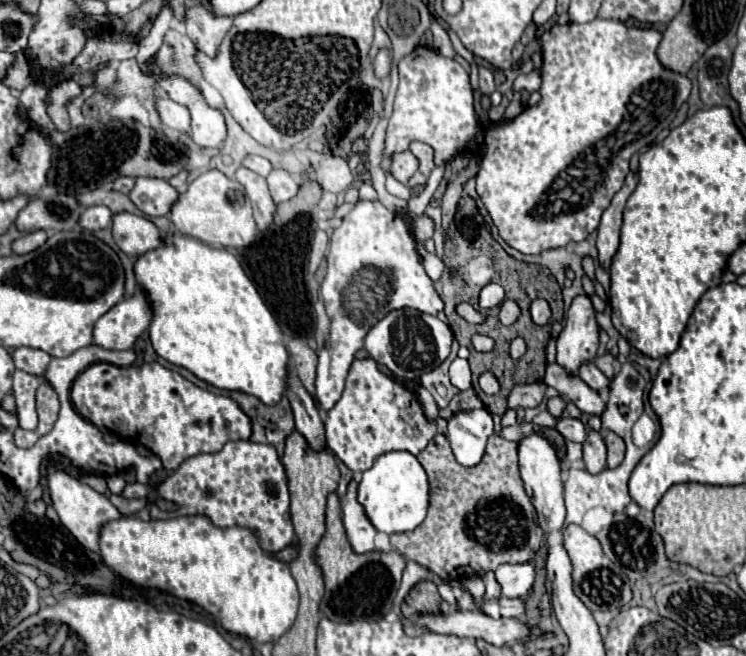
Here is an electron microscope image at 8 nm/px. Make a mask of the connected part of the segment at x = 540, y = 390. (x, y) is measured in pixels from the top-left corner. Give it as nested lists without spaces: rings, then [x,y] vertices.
[[[535,382],[535,384],[517,384],[507,400],[507,408],[517,410],[517,408],[535,408],[543,400],[545,394],[545,384]]]

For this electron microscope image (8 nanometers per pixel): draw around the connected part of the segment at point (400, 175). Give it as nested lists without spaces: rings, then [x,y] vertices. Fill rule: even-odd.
[[[403,152],[403,154],[395,154],[395,156],[393,156],[391,174],[393,174],[399,182],[407,184],[409,178],[417,172],[417,168],[419,168],[419,160],[417,160],[411,152]]]

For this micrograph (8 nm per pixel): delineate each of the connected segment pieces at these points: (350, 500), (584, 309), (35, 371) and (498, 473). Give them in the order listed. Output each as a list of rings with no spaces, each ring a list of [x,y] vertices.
[[[355,480],[349,484],[345,500],[347,500],[347,504],[343,508],[343,524],[345,524],[345,532],[347,532],[351,548],[357,554],[373,552],[377,530],[367,520],[367,516],[363,516],[363,508],[357,502],[357,482]]]
[[[577,296],[569,308],[567,322],[563,332],[557,338],[557,364],[567,372],[567,374],[577,374],[581,364],[593,362],[599,346],[599,326],[595,322],[595,310],[589,300],[589,296]]]
[[[15,348],[13,350],[13,362],[15,362],[15,368],[43,378],[45,370],[51,362],[51,356],[47,352],[39,352],[33,348]]]
[[[437,434],[417,456],[429,476],[429,510],[423,524],[411,532],[391,536],[391,544],[405,558],[425,566],[443,580],[459,580],[499,564],[533,562],[543,542],[535,510],[523,490],[517,464],[517,442],[491,436],[483,464],[463,468],[457,464],[449,440]]]

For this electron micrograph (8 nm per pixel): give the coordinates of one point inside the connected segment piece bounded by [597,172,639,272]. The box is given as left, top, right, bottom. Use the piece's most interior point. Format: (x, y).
(609, 230)

